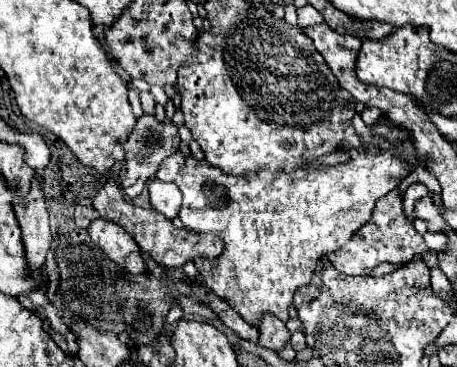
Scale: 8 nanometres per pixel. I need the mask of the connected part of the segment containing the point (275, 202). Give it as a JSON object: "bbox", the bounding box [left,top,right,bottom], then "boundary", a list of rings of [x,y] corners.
{"bbox":[155,117,421,327],"boundary":[[[381,117],[373,133],[389,141],[403,141],[403,147],[395,145],[401,157],[389,155],[385,149],[377,157],[351,149],[339,151],[341,161],[337,165],[325,157],[313,169],[295,173],[259,171],[247,179],[225,175],[207,165],[207,161],[199,163],[195,157],[181,153],[163,159],[155,177],[173,181],[183,191],[179,217],[185,229],[215,233],[225,243],[223,255],[213,263],[209,259],[195,261],[203,283],[243,319],[249,319],[253,327],[259,327],[263,313],[273,313],[287,321],[295,291],[311,283],[321,257],[343,247],[371,219],[375,201],[397,187],[409,173],[403,161],[421,165],[407,133],[391,125],[387,117]]]}

